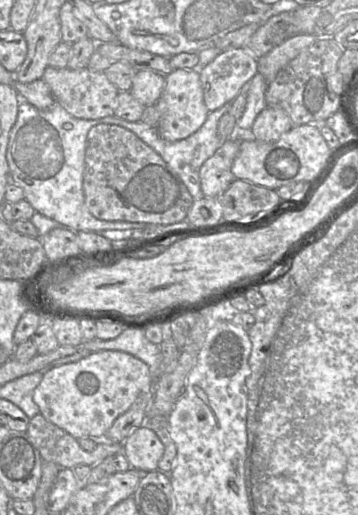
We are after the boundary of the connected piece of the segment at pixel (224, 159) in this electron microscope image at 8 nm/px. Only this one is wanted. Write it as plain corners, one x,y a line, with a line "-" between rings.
225,140
216,152
208,158
200,169
200,185
205,197
219,196
235,180
231,172
241,141

